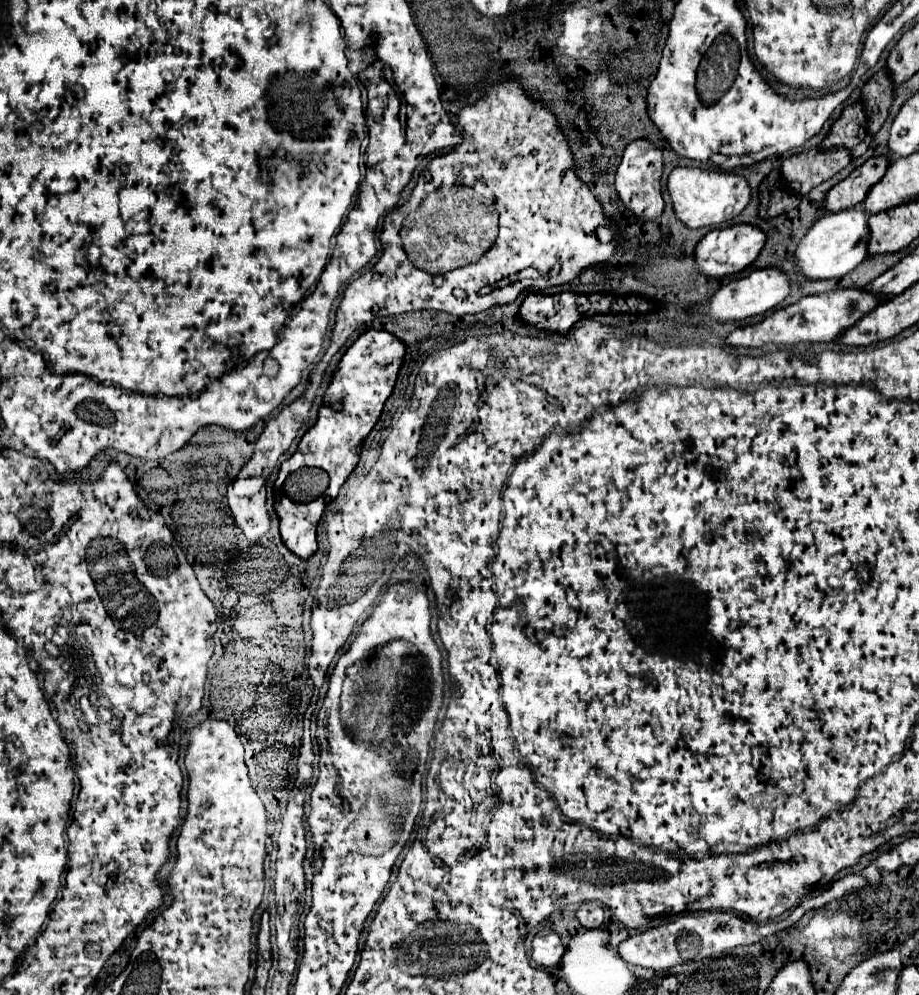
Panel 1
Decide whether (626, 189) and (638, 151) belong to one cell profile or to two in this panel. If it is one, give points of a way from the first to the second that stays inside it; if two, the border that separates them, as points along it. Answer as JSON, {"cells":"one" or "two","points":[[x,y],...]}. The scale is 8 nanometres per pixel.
{"cells":"one","points":[[624,163]]}

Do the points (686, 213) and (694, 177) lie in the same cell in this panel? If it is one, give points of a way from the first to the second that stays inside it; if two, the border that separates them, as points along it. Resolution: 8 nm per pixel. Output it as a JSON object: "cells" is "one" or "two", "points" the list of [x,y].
{"cells":"one","points":[[691,204]]}

